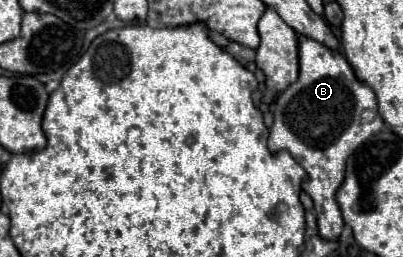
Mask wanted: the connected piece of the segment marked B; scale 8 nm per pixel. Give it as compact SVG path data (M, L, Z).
M299 35L299 79L279 95L273 115L275 115L275 121L271 125L269 149L273 153L281 149L289 151L293 159L307 171L309 181L303 183L303 191L311 199L315 199L319 235L323 239L337 239L343 229L343 217L341 217L341 209L337 205L335 193L341 187L341 181L345 181L345 161L359 145L363 145L367 139L377 135L383 127L373 89L369 89L369 85L357 79L351 65L339 51L331 51L323 47L321 43Z

